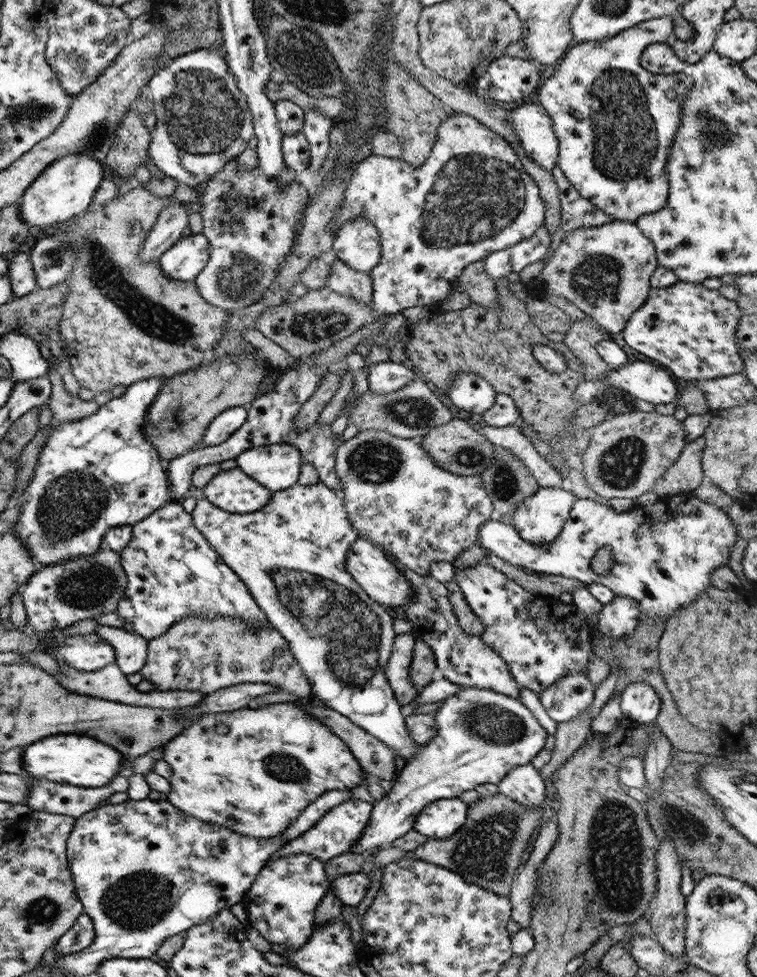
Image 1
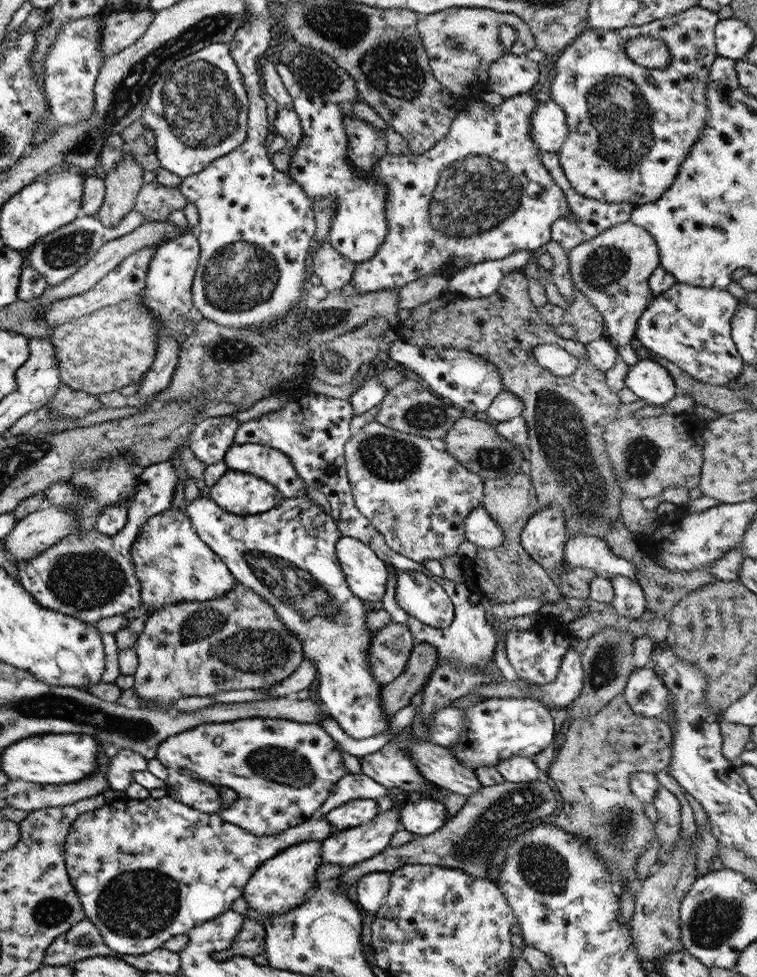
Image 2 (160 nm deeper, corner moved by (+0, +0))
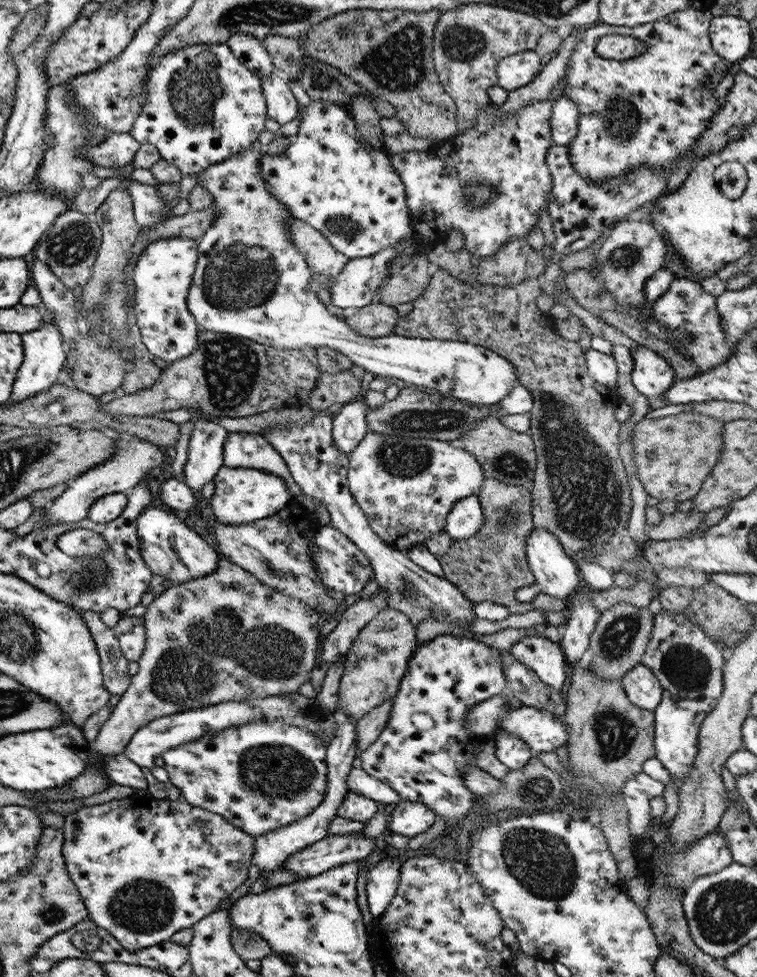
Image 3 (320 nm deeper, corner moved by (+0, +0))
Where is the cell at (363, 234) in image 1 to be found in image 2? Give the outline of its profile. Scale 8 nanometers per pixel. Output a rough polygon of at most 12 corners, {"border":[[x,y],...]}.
{"border":[[284,64],[301,138],[287,178],[336,203],[328,243],[352,263],[387,234],[384,186],[347,166],[343,116]]}

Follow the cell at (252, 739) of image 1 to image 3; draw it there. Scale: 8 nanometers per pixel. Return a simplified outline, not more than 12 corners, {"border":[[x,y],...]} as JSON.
{"border":[[278,720],[160,754],[187,804],[252,837],[302,819],[326,747]]}

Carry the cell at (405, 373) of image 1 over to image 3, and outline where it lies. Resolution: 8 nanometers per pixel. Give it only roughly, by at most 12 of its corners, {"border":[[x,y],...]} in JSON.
{"border":[[361,397],[336,408],[331,437],[347,454],[367,431]]}

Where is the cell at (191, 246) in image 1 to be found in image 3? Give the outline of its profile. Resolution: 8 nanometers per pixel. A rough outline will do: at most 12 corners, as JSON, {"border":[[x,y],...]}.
{"border":[[196,240],[147,243],[133,265],[135,324],[167,365],[199,330],[186,305]]}

